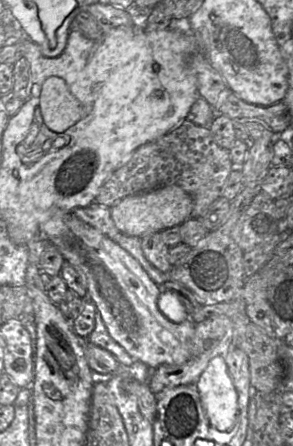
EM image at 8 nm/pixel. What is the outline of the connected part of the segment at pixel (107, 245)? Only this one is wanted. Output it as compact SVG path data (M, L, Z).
M53 208L49 218L40 225L41 236L52 243L85 279L90 299L95 303L110 336L120 344L136 361L143 362L155 370L162 365L180 365L189 358L189 343L195 332L195 325L189 317L181 322L168 319L160 310L158 301L163 293L144 270L141 264L119 244L94 227L79 220L73 212Z

